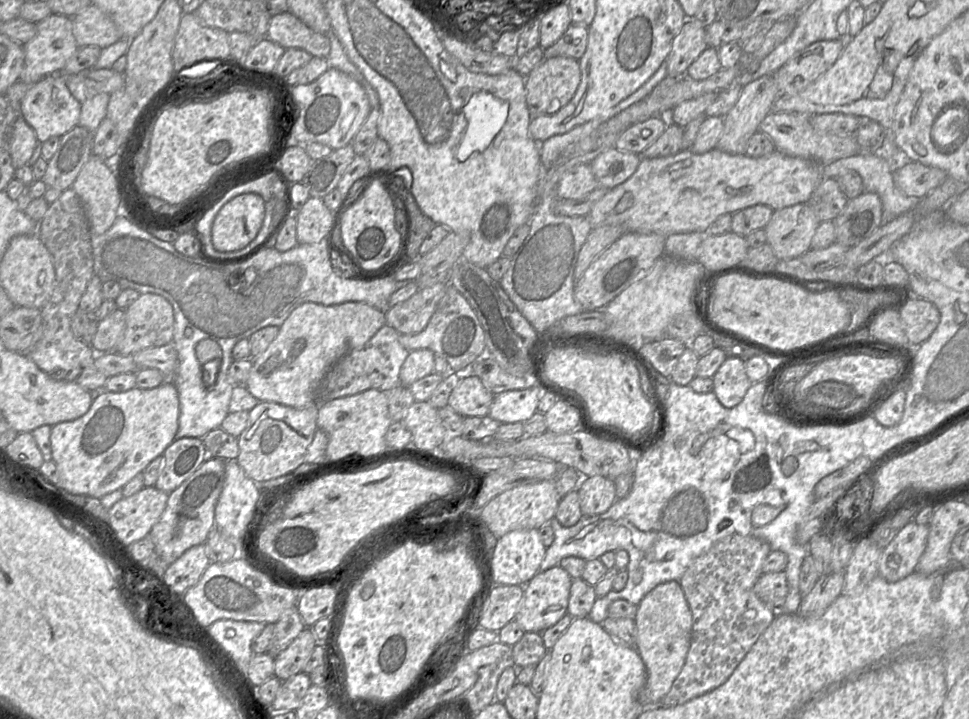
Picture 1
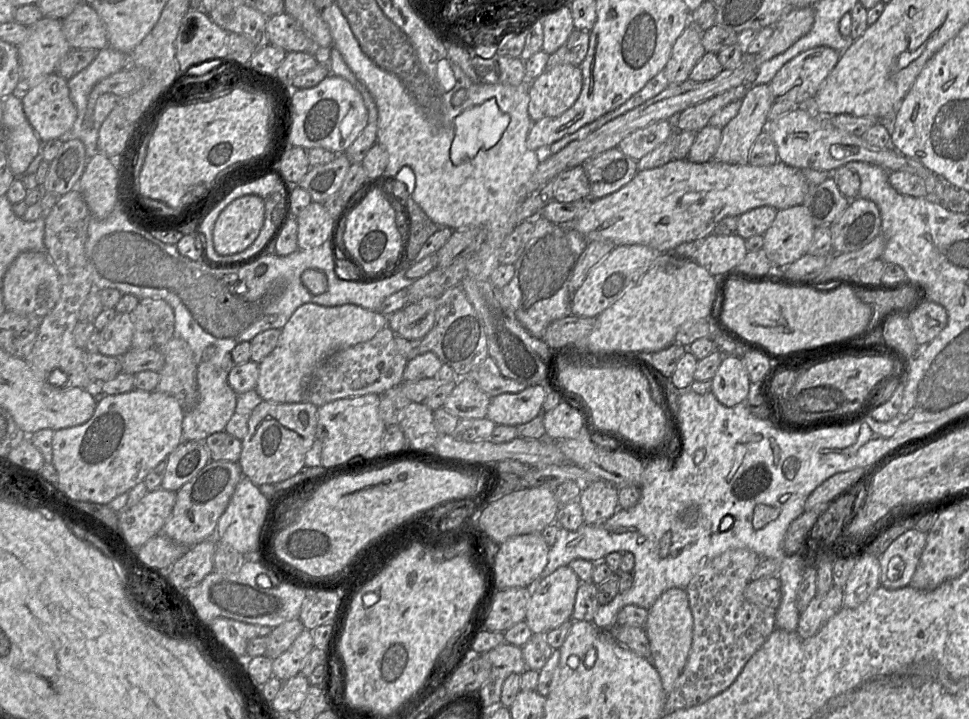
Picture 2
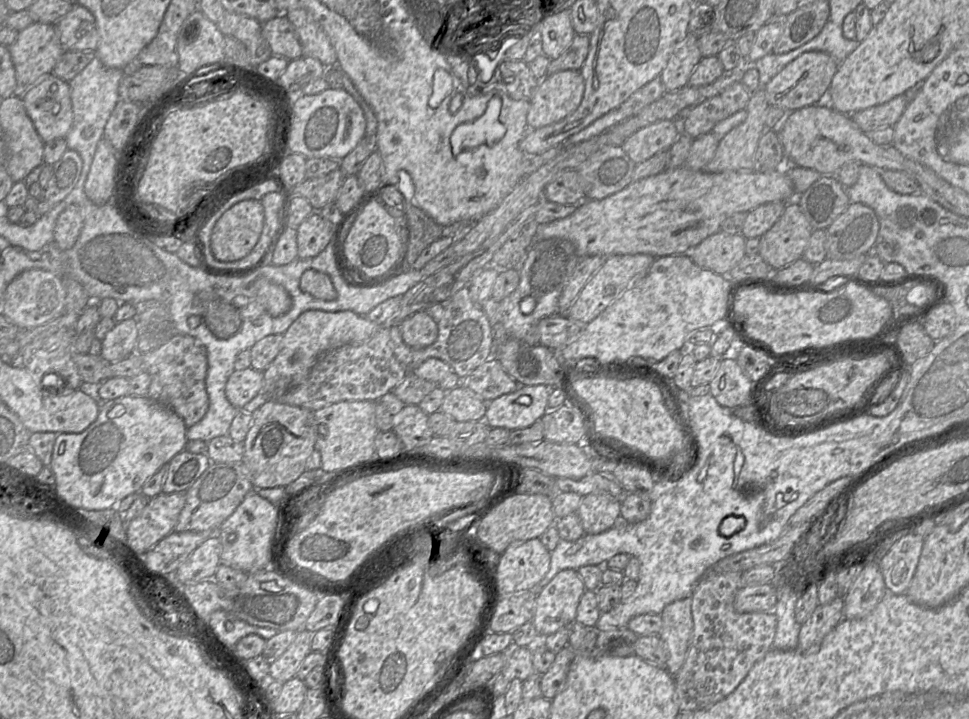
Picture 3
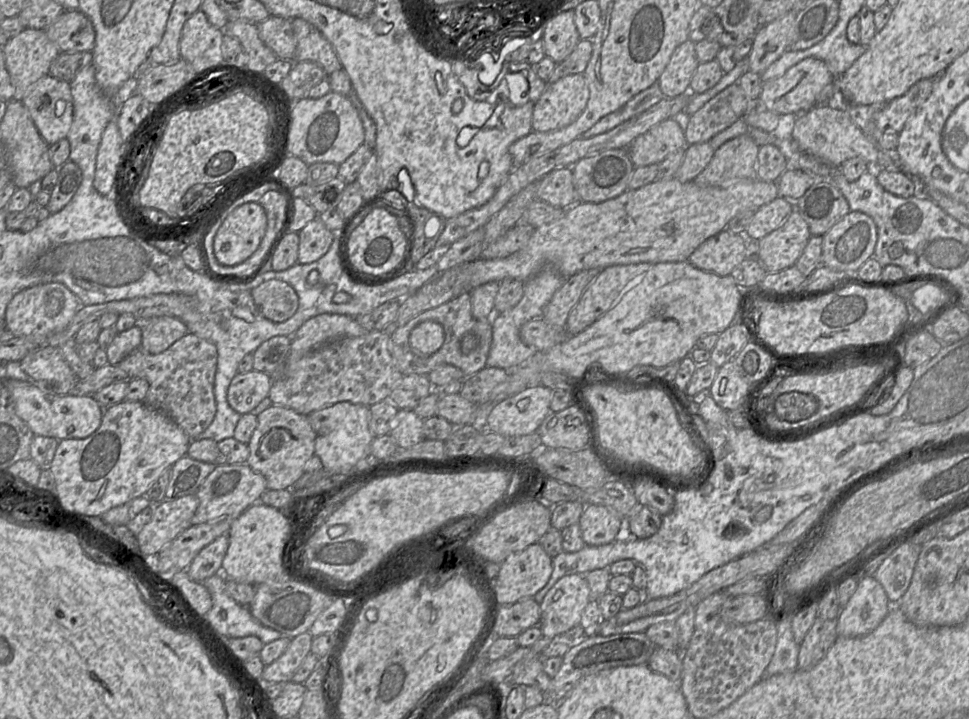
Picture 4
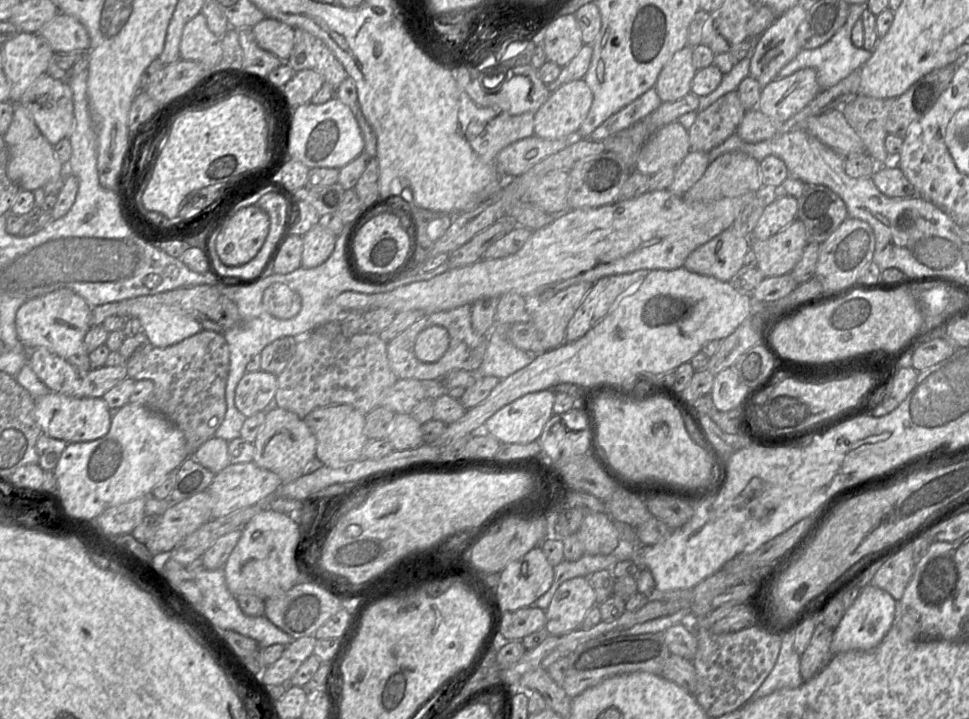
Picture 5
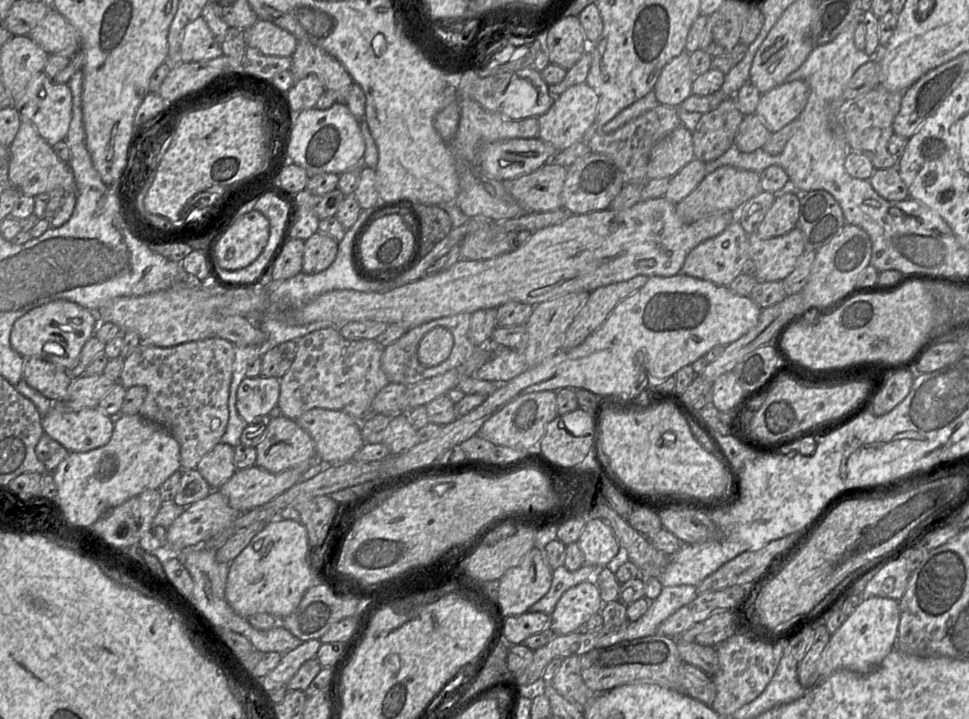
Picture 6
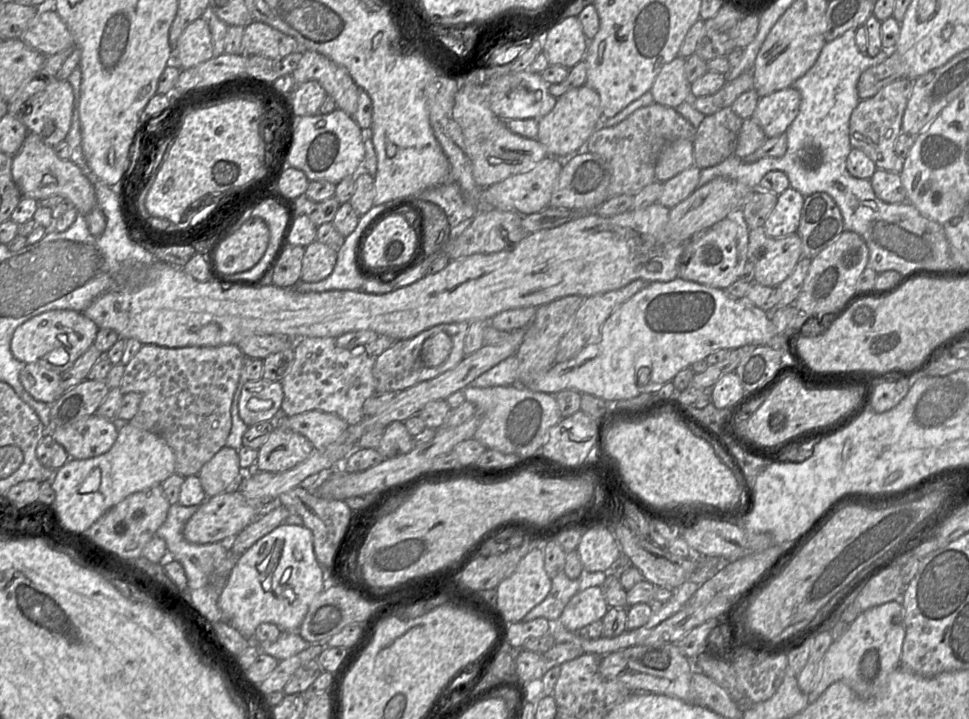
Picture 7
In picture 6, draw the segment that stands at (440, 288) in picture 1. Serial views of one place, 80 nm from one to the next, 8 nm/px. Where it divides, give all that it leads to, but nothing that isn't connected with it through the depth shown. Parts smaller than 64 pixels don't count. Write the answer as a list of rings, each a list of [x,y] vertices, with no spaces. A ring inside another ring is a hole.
[[[435,327],[420,340],[417,350],[419,362],[425,367],[442,364],[450,356],[454,339],[444,327]]]

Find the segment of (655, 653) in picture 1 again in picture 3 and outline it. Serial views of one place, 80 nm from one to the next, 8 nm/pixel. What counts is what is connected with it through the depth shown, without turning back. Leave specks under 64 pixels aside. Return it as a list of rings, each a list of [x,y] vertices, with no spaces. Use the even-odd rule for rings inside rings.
[[[691,596],[667,604],[660,613],[662,626],[659,637],[668,650],[666,670],[675,676],[681,669],[693,630]]]

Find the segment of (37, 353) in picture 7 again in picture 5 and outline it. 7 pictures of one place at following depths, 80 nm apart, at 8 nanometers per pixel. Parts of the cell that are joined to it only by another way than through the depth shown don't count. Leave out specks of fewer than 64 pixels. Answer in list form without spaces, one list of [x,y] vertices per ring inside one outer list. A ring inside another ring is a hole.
[[[58,289],[33,298],[21,305],[16,312],[17,337],[25,350],[45,347],[69,362],[79,374],[86,374],[91,368],[83,339],[91,328],[91,309],[82,297],[68,289]]]

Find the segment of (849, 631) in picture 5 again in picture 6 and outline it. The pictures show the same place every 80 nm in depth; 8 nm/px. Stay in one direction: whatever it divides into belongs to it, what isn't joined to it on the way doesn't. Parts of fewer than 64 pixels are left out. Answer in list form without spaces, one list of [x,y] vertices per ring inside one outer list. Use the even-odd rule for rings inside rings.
[[[882,597],[863,600],[837,631],[830,635],[819,660],[819,682],[837,670],[860,674],[872,672],[896,648],[899,620],[899,601]]]

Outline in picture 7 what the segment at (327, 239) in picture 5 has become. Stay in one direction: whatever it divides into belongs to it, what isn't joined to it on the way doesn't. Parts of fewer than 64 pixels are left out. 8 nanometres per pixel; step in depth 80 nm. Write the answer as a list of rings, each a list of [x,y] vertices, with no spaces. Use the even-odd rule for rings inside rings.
[[[315,240],[305,247],[302,260],[301,281],[319,282],[333,271],[338,252]]]

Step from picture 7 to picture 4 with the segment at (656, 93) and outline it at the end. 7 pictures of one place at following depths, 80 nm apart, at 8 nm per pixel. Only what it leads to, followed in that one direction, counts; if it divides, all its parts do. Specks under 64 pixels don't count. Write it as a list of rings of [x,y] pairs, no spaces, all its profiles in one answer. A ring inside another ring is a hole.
[[[687,39],[675,48],[657,81],[664,97],[674,98],[689,92],[690,80],[698,65],[695,43]]]

